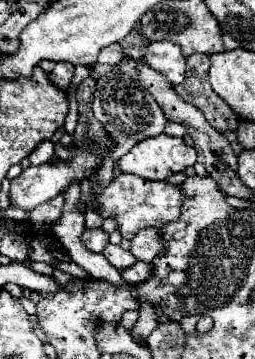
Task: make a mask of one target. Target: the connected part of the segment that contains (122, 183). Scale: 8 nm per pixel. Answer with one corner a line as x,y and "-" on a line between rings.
118,173
112,177
110,185
98,195
98,199
92,205
86,205
84,201
80,201
78,209
84,211
86,207
94,207
94,209
98,209
102,219
114,217
116,229
120,231
122,239
132,239
138,231
142,231
146,227
160,229
162,225
180,219
182,199
184,199
184,195
182,195
180,185
172,185
168,181
148,181
138,175

